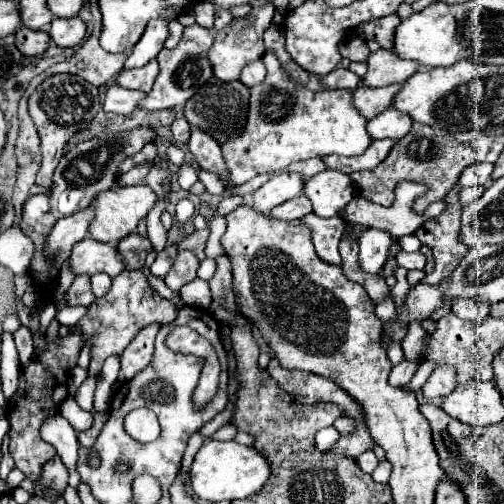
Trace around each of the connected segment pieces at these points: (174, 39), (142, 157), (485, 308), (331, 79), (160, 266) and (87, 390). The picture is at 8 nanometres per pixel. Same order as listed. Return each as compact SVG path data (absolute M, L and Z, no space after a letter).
M173 21L173 23L169 25L169 39L165 41L165 47L167 47L167 49L173 49L173 47L179 43L181 35L183 35L183 25L177 23L177 21Z
M147 143L147 147L143 147L137 155L133 155L133 157L125 159L125 161L119 165L119 171L121 171L121 173L125 173L125 171L129 171L129 169L133 169L133 167L137 167L137 165L153 163L155 155L157 155L157 147L155 147L155 143Z
M459 299L453 305L453 313L463 321L471 321L471 323L479 325L479 323L483 323L483 319L489 317L489 305L479 303L475 299Z
M337 67L335 71L331 71L329 75L323 77L323 83L329 87L329 89L355 89L359 85L359 77L355 73L351 73L349 69L343 69L343 67Z
M161 253L161 255L157 257L157 261L151 265L153 275L159 275L159 277L163 277L169 269L171 269L171 257L169 257L167 253Z
M87 377L85 383L79 387L79 391L75 393L75 401L79 403L81 409L87 409L87 411L93 409L93 393L95 393L95 385L97 385L97 379L95 379L95 377Z

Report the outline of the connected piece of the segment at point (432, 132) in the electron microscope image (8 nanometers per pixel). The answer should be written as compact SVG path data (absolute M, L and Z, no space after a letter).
M413 123L409 135L405 135L403 139L399 139L395 143L395 147L391 149L391 153L387 155L387 159L383 163L379 163L375 169L369 169L369 171L351 173L351 179L357 185L355 187L357 195L361 195L377 205L391 207L395 201L397 183L401 183L401 181L425 183L429 187L429 191L413 201L413 211L423 213L429 203L443 199L455 185L453 183L453 141L449 139L449 143L447 143L447 139L449 137L445 137L443 129Z

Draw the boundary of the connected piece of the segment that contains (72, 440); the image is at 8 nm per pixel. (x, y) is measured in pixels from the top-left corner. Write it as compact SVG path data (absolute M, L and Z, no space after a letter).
M51 415L41 423L41 437L45 437L45 441L51 443L55 451L61 455L69 472L68 484L77 489L81 480L76 471L79 441L75 429L61 415Z

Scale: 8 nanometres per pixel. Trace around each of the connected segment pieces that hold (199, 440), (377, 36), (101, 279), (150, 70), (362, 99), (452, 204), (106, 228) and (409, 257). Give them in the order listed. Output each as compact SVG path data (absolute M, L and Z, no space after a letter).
M197 431L197 435L193 435L193 437L189 439L187 451L185 451L185 455L183 455L183 465L181 465L181 471L189 471L191 461L193 461L193 457L195 457L195 453L201 449L201 445L203 445L203 443L205 443L205 439L203 439L203 435L199 435L199 431Z
M393 13L383 19L371 19L367 23L361 23L361 27L357 27L357 33L363 39L375 39L383 49L391 49L393 47L393 33L399 23L401 23L399 15Z
M95 273L95 277L91 277L91 289L93 289L95 297L101 297L103 293L107 293L109 287L111 287L111 279L109 279L109 275Z
M151 59L147 65L139 69L121 69L117 75L117 83L127 87L127 89L139 89L139 91L151 91L155 79L157 79L159 67L157 59Z
M387 85L387 87L377 87L377 89L369 89L369 87L357 87L353 91L353 105L355 109L365 117L371 119L375 115L379 115L381 111L385 111L387 107L391 107L393 97L397 95L401 85Z
M451 191L447 195L447 209L443 215L429 219L423 229L425 231L415 231L419 241L427 245L433 251L435 259L435 269L425 275L423 283L435 285L459 265L459 261L465 257L467 247L457 239L459 235L459 221L461 221L461 205L459 205L459 191Z
M145 183L133 185L133 187L111 187L109 191L101 191L101 195L97 195L91 201L91 209L95 211L95 217L93 217L93 223L89 223L89 237L101 243L117 245L119 239L123 239L125 235L137 229L137 223L149 213L155 201L157 201L157 195Z
M399 251L397 253L397 265L403 267L403 269L423 269L425 267L425 257L417 251L417 253L405 253L405 251Z

